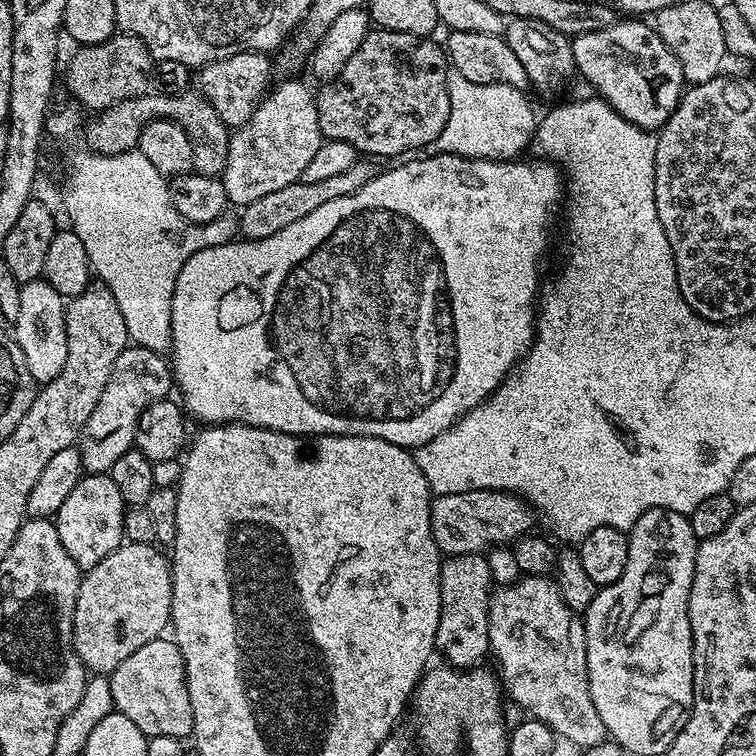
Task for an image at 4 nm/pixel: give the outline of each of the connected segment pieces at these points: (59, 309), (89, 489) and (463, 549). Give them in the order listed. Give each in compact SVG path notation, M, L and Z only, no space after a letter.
M41 278L28 284L21 284L18 298L18 318L14 325L14 338L26 354L26 366L30 366L30 374L38 382L47 382L62 374L62 366L66 366L68 343L66 342L66 322L64 321L65 297L54 290L48 281Z
M85 474L81 476L78 486L70 490L66 502L62 502L55 514L54 523L58 538L62 538L62 546L66 546L66 554L74 558L80 569L98 566L106 554L120 547L124 540L125 511L124 499L122 494L118 494L118 486L114 486L111 475Z
M470 490L462 494L436 496L430 510L430 526L434 542L444 556L471 552L483 553L497 546L508 546L533 531L531 504L515 492Z

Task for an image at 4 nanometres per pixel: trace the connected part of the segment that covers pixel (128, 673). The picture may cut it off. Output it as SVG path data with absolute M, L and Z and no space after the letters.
M157 638L146 642L146 646L134 650L134 654L130 654L130 658L125 658L111 672L108 681L110 682L112 706L115 711L126 714L126 718L130 718L130 722L134 722L134 726L138 726L138 730L142 730L147 737L165 736L184 740L191 737L194 722L194 714L190 706L190 690L186 684L186 666L182 658L182 650L178 650L175 639L164 639Z

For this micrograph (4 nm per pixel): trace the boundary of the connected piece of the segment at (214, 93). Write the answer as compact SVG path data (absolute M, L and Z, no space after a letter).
M243 52L218 62L210 62L195 73L195 87L210 102L210 106L218 110L229 130L241 128L252 117L260 101L268 95L273 83L272 64L268 59L263 52Z

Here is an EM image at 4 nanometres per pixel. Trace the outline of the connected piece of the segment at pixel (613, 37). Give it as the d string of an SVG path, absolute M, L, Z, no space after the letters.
M620 18L602 30L573 36L571 42L576 63L575 71L584 75L585 82L596 91L593 93L599 99L607 102L615 112L622 114L622 118L626 118L626 122L634 126L649 130L663 128L686 91L686 81L682 74L682 66L678 66L678 58L670 54L670 46L662 42L651 23L640 18Z

